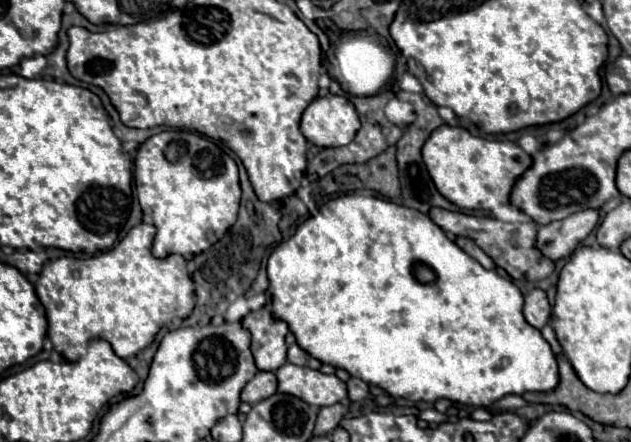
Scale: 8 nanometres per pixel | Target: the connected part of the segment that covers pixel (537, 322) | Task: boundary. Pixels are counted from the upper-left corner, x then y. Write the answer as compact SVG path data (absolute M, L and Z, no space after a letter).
M531 289L525 295L523 315L525 315L525 321L535 329L543 329L547 325L551 315L551 303L543 289Z

